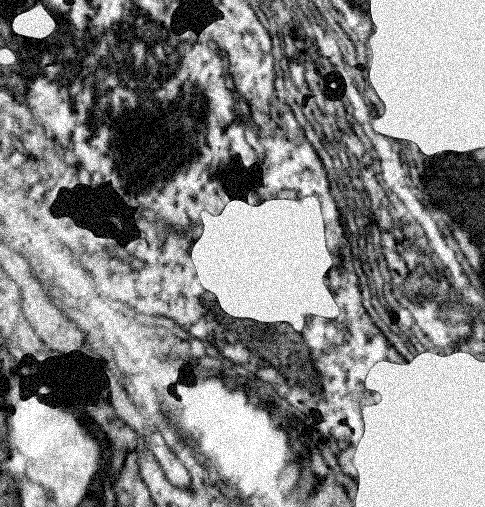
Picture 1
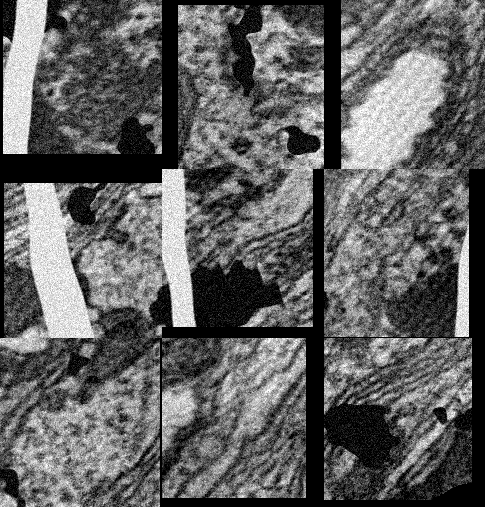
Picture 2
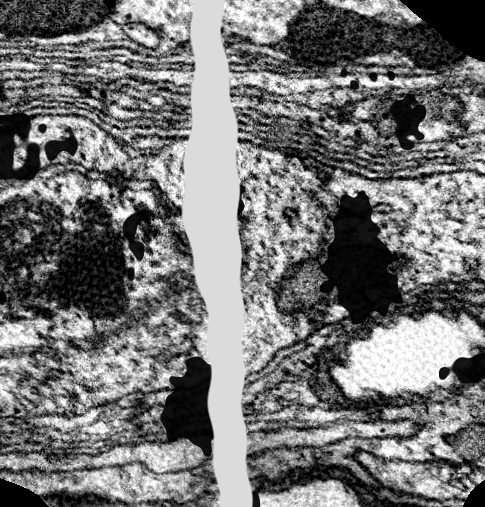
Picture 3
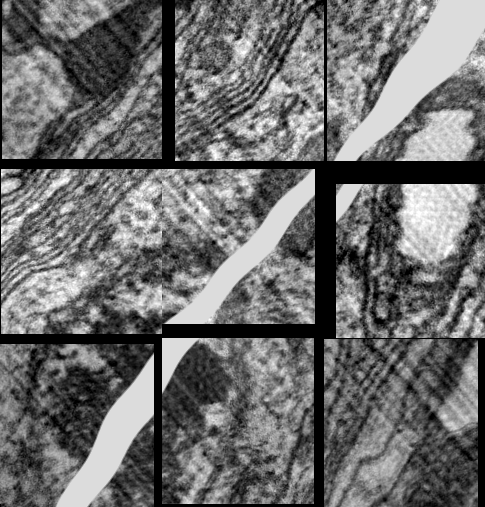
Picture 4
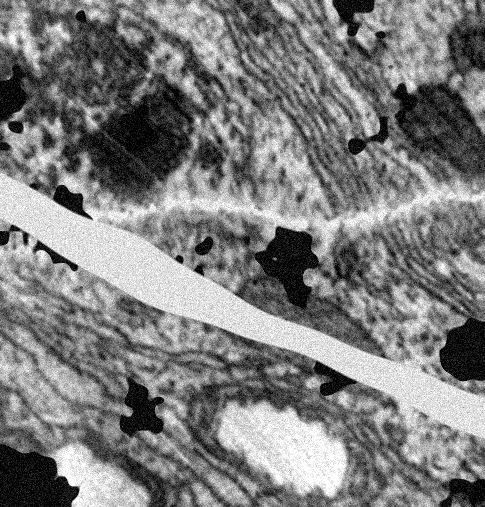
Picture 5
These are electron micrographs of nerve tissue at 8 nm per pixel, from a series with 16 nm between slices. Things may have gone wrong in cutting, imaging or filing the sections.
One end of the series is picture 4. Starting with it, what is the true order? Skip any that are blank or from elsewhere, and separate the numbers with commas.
4, 3, 1, 5, 2

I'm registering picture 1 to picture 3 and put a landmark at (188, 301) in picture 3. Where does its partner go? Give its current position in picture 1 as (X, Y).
(179, 244)

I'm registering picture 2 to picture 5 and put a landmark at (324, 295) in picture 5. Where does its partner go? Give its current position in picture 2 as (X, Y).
(186, 156)

